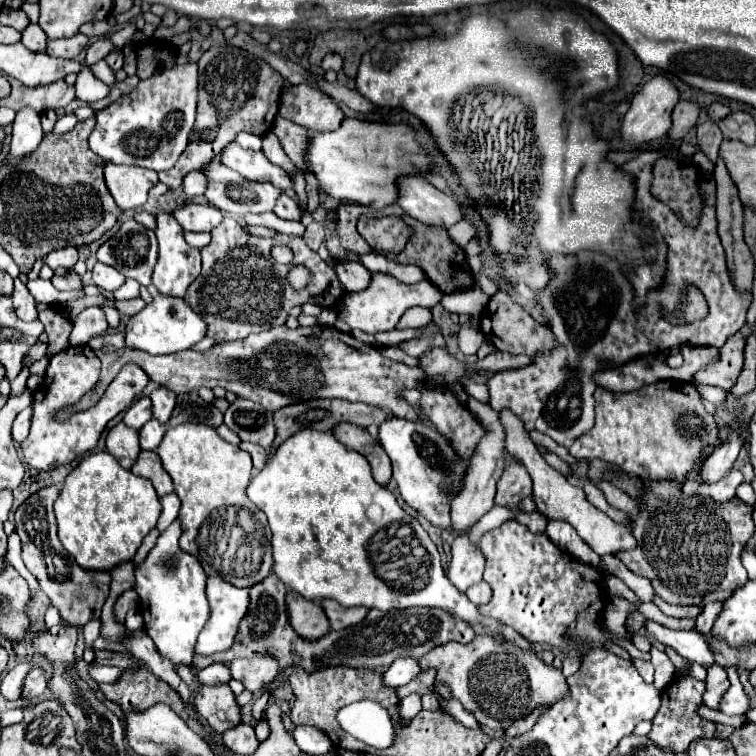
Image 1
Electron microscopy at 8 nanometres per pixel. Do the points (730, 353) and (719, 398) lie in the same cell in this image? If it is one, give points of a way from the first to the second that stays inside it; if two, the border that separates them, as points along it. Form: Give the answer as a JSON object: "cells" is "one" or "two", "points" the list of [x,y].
{"cells":"two","points":[[695,384],[705,386],[716,386],[730,392]]}

